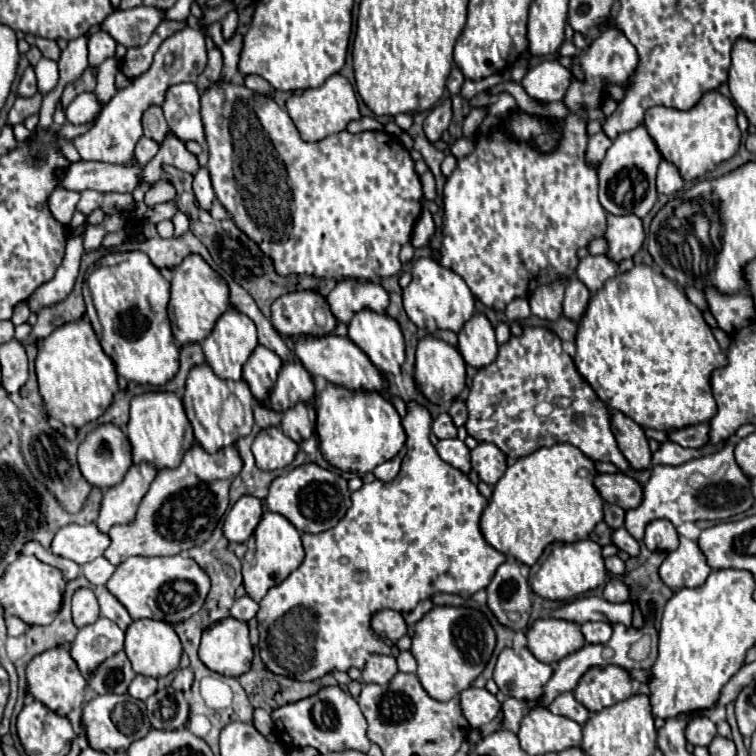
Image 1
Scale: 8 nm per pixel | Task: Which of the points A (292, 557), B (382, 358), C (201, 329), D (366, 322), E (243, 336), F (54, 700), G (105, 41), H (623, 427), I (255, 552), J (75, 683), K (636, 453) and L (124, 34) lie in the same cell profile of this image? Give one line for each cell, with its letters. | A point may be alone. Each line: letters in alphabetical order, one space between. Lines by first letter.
A I
B D
C
E
F J
G
H K
L

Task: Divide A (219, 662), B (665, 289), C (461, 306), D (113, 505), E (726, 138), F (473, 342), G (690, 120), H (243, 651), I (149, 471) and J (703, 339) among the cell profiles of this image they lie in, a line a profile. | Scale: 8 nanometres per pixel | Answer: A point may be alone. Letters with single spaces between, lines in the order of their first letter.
A H
B J
C
D I
E G
F

